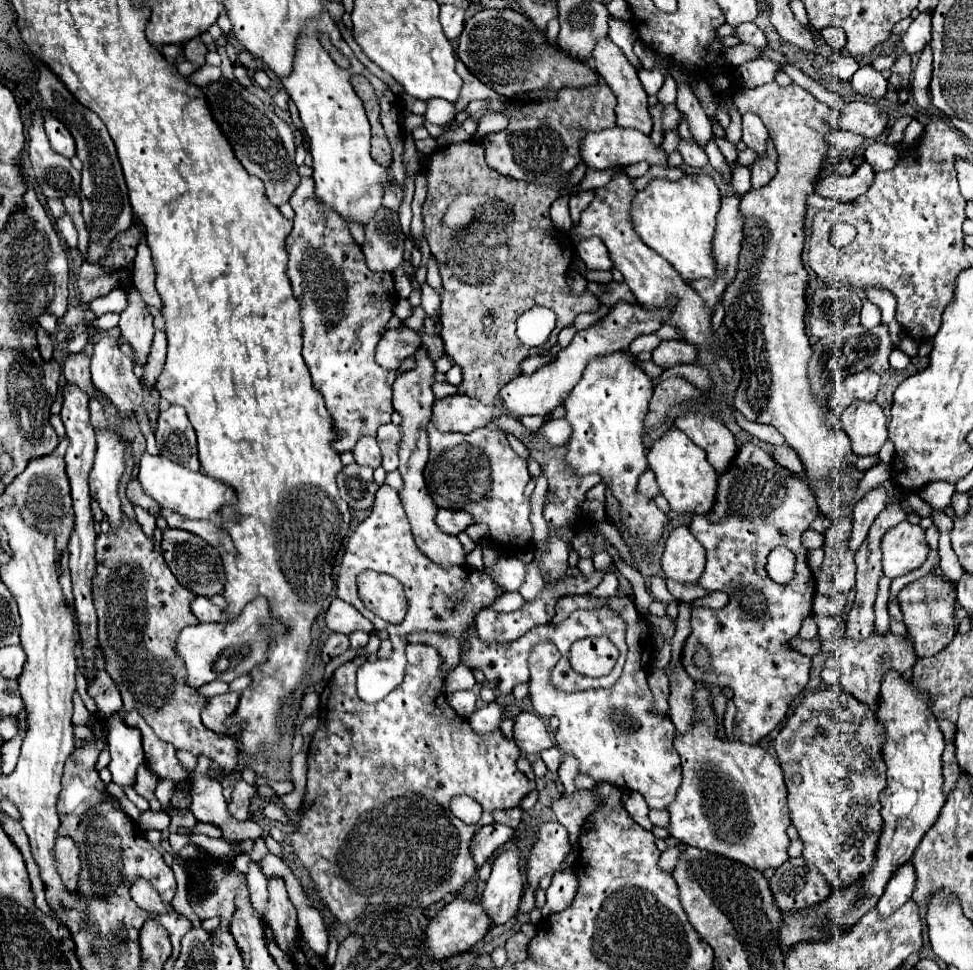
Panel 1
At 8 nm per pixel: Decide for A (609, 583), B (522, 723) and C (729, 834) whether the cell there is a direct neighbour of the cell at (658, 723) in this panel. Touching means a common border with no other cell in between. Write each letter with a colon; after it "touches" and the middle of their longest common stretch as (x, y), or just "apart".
A: touches (601, 597)
B: touches (537, 714)
C: touches (681, 771)

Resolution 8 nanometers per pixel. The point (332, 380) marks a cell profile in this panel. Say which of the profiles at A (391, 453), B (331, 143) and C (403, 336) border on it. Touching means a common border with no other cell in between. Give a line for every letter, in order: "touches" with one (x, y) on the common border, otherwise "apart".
A: touches (381, 426)
B: touches (323, 207)
C: touches (375, 353)

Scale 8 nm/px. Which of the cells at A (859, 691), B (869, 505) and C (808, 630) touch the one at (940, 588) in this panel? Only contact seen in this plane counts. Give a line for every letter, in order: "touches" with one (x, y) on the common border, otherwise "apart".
A: touches (913, 648)
B: apart
C: apart

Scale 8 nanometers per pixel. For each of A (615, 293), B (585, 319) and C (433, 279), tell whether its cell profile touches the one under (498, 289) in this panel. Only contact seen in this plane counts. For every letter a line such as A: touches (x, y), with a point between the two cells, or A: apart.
A: touches (595, 295)
B: touches (585, 311)
C: touches (438, 272)

